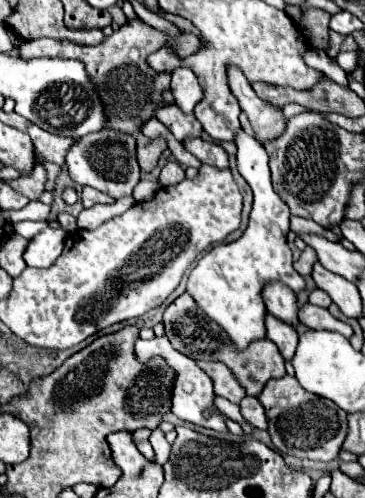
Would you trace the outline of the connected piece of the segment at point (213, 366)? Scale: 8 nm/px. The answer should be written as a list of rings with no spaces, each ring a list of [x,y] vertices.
[[[196,360],[196,364],[212,378],[214,392],[218,396],[230,400],[232,404],[240,404],[240,400],[246,396],[246,390],[244,386],[240,386],[238,378],[232,376],[228,366],[224,366],[222,362],[200,362],[200,360]]]

